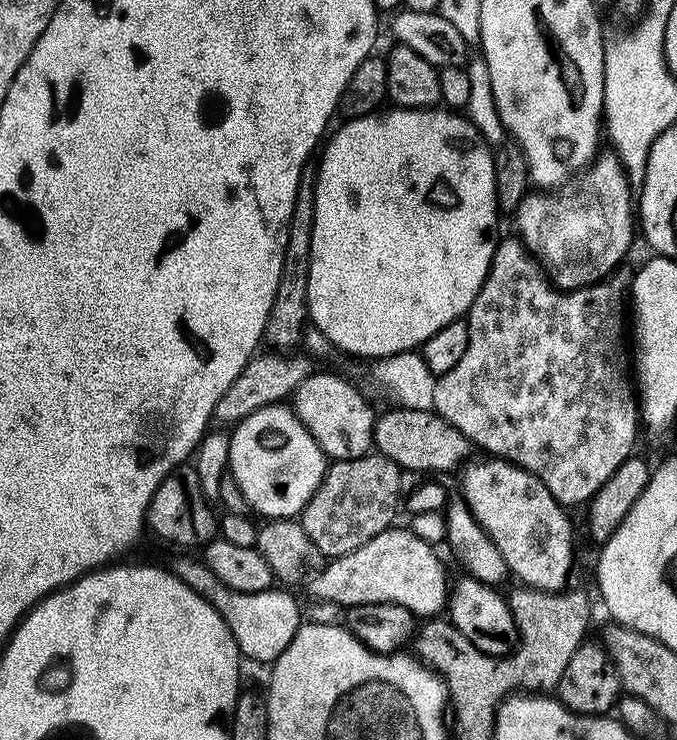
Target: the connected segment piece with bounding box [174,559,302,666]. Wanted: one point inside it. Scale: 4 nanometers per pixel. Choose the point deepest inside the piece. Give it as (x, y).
(262, 624)

